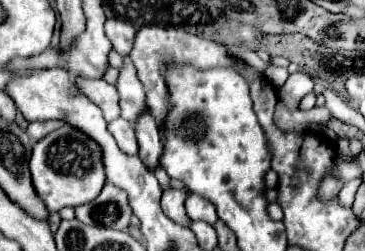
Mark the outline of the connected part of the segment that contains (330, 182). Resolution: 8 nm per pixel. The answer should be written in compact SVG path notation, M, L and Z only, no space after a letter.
M327 177L327 181L323 181L323 187L321 187L321 197L327 197L327 199L335 197L339 193L339 187L341 185L335 177Z

